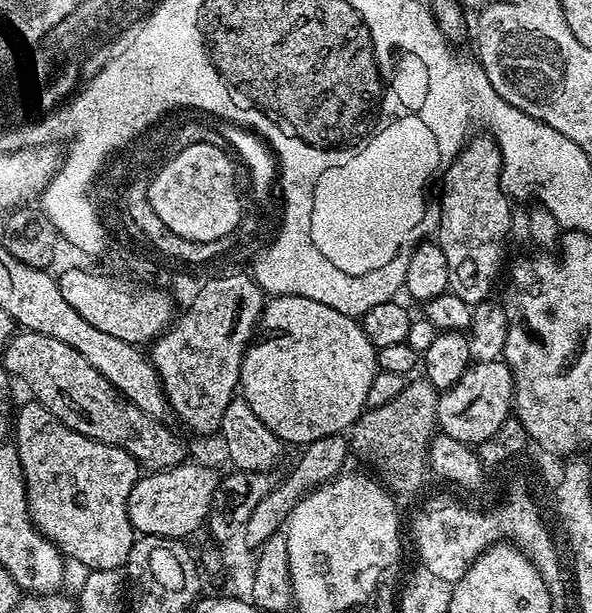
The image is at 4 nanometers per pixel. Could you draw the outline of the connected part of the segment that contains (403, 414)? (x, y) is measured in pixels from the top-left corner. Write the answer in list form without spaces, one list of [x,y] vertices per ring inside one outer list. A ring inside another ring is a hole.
[[[425,378],[407,381],[400,394],[382,406],[368,408],[356,418],[354,425],[349,427],[349,451],[374,466],[381,483],[393,493],[410,494],[422,484],[428,474],[430,441],[437,431],[437,400],[440,392]]]

